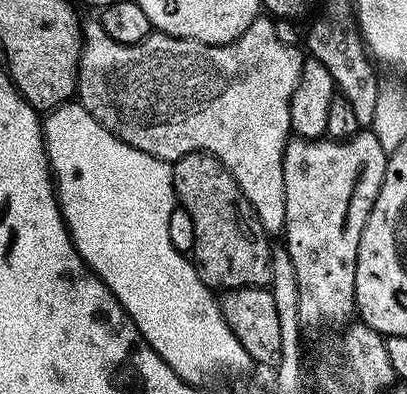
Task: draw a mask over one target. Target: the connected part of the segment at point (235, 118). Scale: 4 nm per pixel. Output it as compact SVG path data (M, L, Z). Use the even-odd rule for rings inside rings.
M270 17L254 19L252 25L248 25L248 29L244 29L244 33L240 38L231 43L221 43L220 45L201 43L195 39L177 39L171 35L161 33L151 33L145 39L140 40L139 43L118 43L112 37L108 37L108 33L104 33L101 22L87 22L82 29L82 52L78 62L76 99L84 109L88 109L88 113L92 113L92 117L96 117L96 121L100 121L100 125L104 125L104 129L108 129L128 145L132 145L152 157L173 161L185 155L190 155L194 151L203 151L205 155L218 159L220 165L224 165L224 169L228 169L228 173L232 173L236 185L240 187L244 197L252 205L255 215L258 216L258 223L263 231L267 233L281 232L286 225L282 158L287 142L292 135L289 121L289 102L292 101L293 90L296 89L297 79L301 75L303 60L303 52L298 47L284 45L284 41L280 41L280 37L276 37L274 19Z

